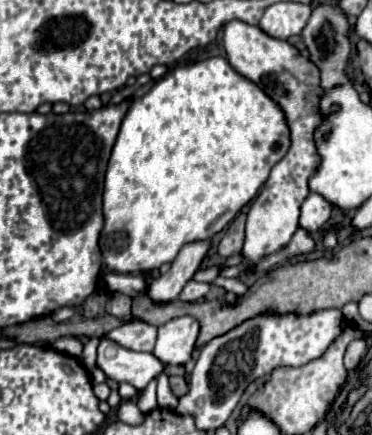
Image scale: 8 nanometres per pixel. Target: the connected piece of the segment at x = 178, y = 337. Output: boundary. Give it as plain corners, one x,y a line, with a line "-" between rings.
192,316
172,318
158,328
154,356
164,364
186,364
194,352
200,324

